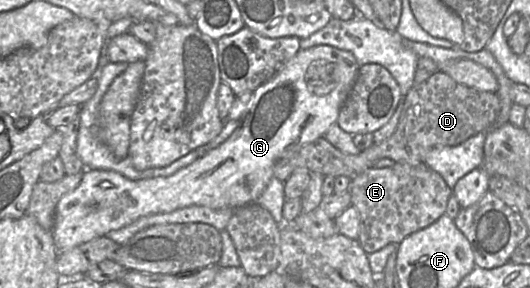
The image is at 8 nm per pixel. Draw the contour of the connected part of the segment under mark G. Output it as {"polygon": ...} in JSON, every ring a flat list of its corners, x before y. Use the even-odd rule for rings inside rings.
{"polygon":[[330,45,300,49,273,78,253,92,244,117,226,141,173,175,130,180,115,171,84,167,79,185,62,196,56,206,52,232,58,252,106,236,110,231,128,226,148,215,170,213,192,205,211,209,238,209,254,203,274,177,273,168,279,159,325,136,328,129,337,122,339,111,353,87,359,68,355,56,346,50]]}

